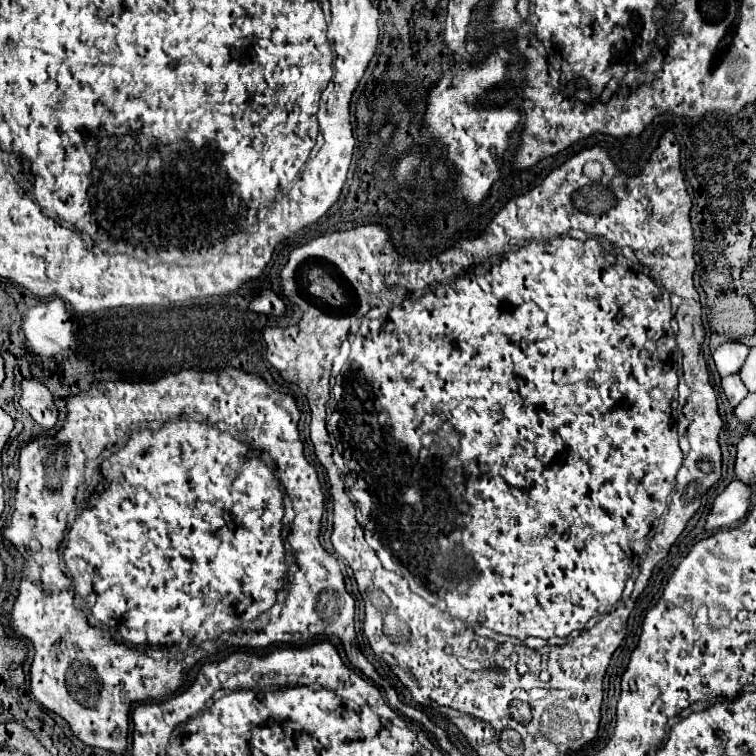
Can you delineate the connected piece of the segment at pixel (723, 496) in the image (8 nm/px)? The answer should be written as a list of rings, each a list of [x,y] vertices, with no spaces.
[[[732,481],[714,501],[704,529],[724,529],[738,523],[750,507],[750,487]]]

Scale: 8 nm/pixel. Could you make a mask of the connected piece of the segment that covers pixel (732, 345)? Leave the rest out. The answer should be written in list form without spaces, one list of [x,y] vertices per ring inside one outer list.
[[[736,341],[720,345],[712,355],[720,377],[738,373],[742,363],[746,361],[746,357],[748,357],[748,347],[744,343],[736,343]]]

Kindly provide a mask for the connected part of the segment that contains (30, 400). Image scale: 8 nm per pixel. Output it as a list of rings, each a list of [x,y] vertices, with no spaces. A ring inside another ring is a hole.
[[[24,379],[22,381],[22,397],[20,405],[32,415],[32,419],[42,429],[54,429],[58,421],[58,409],[54,405],[52,393],[36,379]]]

